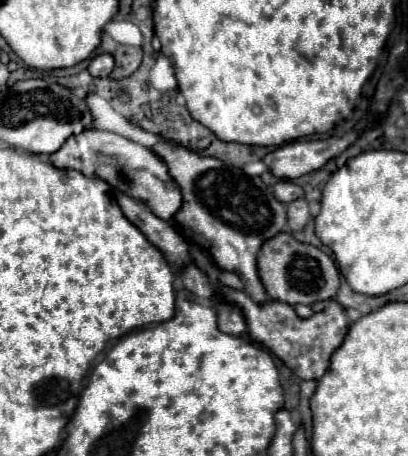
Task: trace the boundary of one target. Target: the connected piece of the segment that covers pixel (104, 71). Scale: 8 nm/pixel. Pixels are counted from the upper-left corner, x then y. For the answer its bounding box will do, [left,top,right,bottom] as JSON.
[89,53,113,77]

